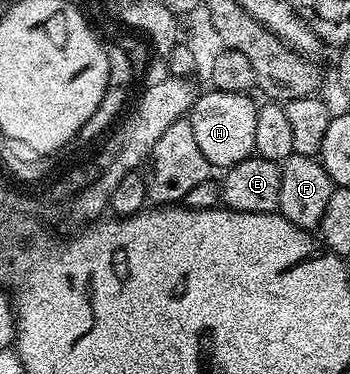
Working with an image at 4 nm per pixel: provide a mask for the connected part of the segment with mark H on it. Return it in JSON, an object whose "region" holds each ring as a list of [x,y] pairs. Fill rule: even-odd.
{"region":[[[204,90],[191,106],[189,118],[201,153],[205,153],[212,168],[226,169],[255,154],[253,133],[257,130],[257,103],[247,93],[208,90]]]}

